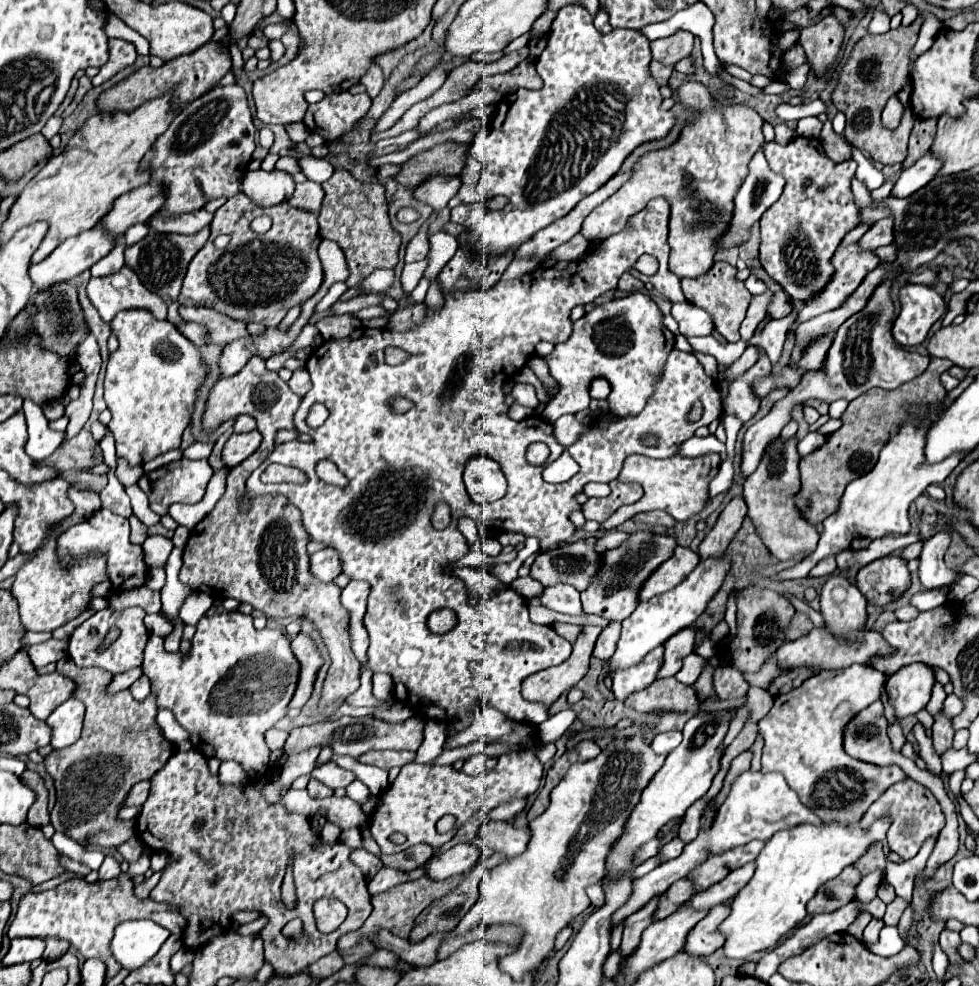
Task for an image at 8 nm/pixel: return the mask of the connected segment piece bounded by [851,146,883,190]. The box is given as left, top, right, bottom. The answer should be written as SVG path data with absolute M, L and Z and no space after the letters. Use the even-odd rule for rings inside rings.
M851 146L851 152L853 152L853 160L859 164L855 178L859 178L859 182L863 182L867 186L867 190L879 188L883 184L883 174L877 168L873 168L873 164L863 156L863 152L859 148Z

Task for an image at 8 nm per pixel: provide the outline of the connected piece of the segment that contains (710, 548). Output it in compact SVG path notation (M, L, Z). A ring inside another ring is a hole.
M735 496L721 512L717 524L713 530L705 536L705 540L699 544L699 556L701 560L721 556L723 550L729 546L729 542L735 538L737 530L741 528L741 522L747 514L747 504L741 496Z

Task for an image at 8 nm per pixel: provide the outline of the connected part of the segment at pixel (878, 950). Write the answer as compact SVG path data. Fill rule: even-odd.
M887 924L881 928L881 938L879 938L877 944L867 944L865 942L863 942L863 944L874 954L887 956L887 958L899 954L899 952L903 950L903 946L905 946L905 942L901 940L897 928L895 928L895 926L887 926Z

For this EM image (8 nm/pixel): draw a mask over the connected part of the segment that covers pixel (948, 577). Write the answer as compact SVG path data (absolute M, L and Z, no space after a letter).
M945 524L945 530L937 532L933 538L925 540L923 552L921 552L921 564L919 564L919 578L925 588L937 588L953 582L953 572L945 566L943 554L949 548L953 534L953 524Z

